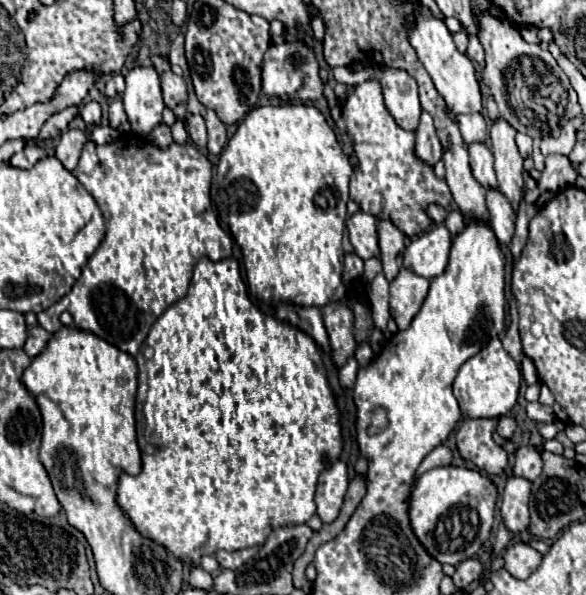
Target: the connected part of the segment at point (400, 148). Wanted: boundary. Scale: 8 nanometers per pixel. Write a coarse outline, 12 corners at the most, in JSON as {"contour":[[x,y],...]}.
{"contour":[[381,82],[353,86],[337,122],[359,158],[351,200],[407,236],[451,192],[415,156]]}

